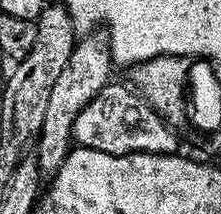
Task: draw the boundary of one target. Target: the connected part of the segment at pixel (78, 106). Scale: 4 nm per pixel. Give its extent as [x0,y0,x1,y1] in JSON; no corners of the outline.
[36,34,114,176]

